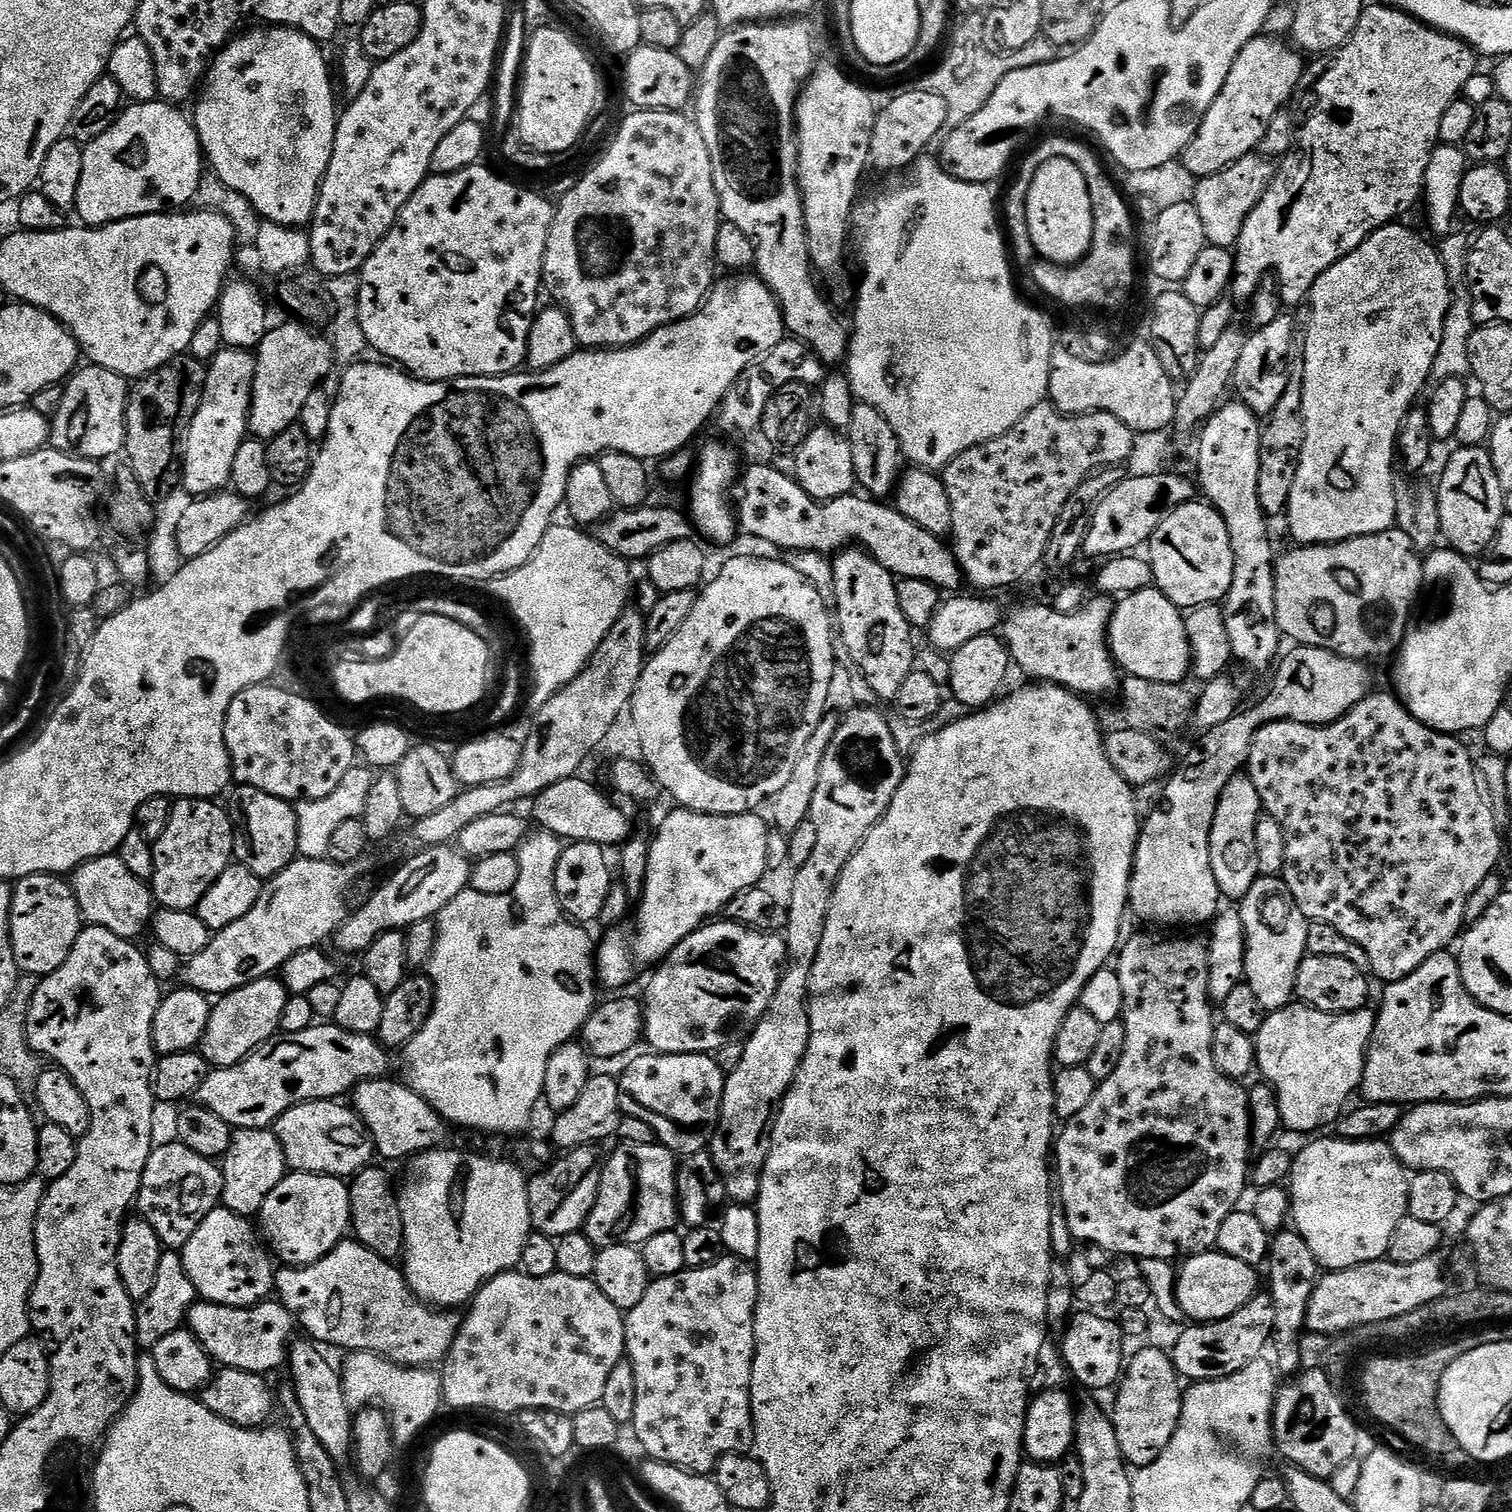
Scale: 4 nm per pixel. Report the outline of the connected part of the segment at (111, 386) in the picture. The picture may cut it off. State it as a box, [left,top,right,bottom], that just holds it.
[50,367,130,462]

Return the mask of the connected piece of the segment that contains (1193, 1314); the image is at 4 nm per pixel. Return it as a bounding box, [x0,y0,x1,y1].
[1176,1250,1262,1322]

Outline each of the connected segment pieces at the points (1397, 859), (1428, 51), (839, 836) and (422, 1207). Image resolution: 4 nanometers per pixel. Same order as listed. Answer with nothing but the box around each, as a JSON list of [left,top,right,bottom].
[[1246,691,1504,985],[1230,3,1477,304],[710,706,906,1205],[398,1146,534,1310]]

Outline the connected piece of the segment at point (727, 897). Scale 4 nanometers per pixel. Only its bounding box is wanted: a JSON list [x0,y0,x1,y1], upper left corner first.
[594,807,770,990]

